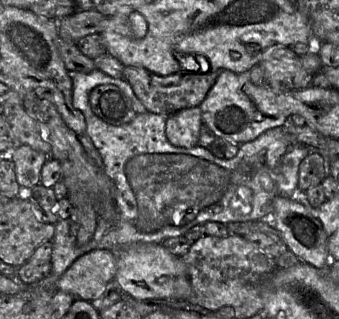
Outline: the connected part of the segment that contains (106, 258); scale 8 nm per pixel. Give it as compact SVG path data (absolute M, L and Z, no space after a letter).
M94 249L79 257L56 283L56 290L92 302L113 284L117 271L115 251Z

